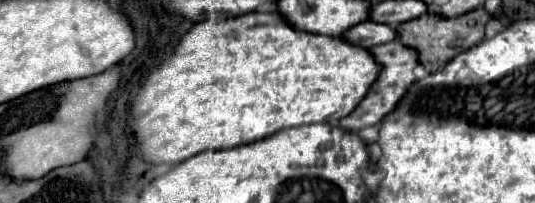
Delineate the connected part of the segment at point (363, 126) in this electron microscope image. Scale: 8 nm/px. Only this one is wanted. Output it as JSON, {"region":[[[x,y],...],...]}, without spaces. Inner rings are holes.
{"region":[[[397,39],[389,41],[385,45],[377,45],[373,49],[369,49],[369,53],[373,55],[373,59],[379,63],[379,75],[375,79],[375,83],[371,85],[369,93],[363,97],[363,101],[357,105],[357,109],[353,113],[349,113],[349,117],[343,117],[339,121],[341,129],[349,129],[359,135],[368,146],[368,151],[373,153],[381,151],[379,147],[373,147],[379,137],[379,129],[383,122],[385,113],[391,113],[393,105],[405,95],[405,89],[409,89],[409,85],[415,81],[413,77],[413,69],[419,65],[417,63],[417,51],[403,47]],[[370,146],[370,147],[369,147]]]}

